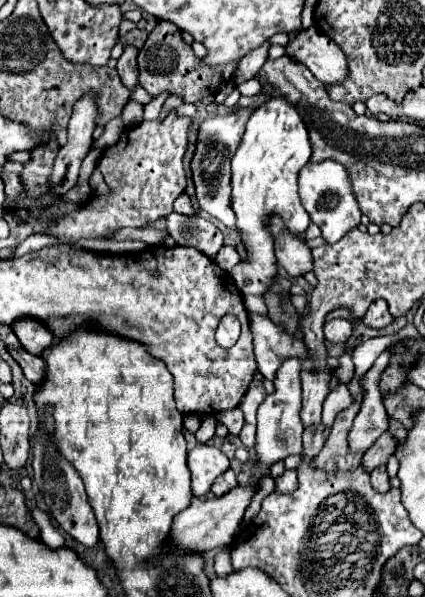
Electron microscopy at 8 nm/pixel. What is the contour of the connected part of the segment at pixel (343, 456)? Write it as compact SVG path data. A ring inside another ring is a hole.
M364 392L354 396L354 404L346 410L342 410L336 420L334 426L330 430L330 436L326 440L324 450L316 456L316 466L332 472L332 470L350 470L352 466L358 466L362 460L364 452L350 452L348 448L348 432L352 428L352 422L356 418L356 414L360 412L360 404L364 400Z

